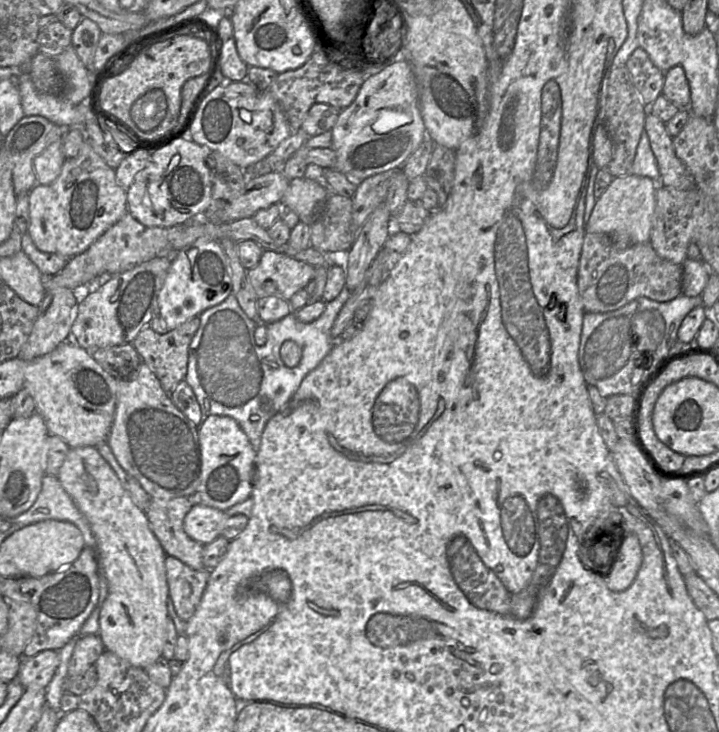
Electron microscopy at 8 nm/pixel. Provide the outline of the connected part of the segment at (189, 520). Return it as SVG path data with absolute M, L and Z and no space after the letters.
M195 503L184 518L184 531L193 540L207 545L221 535L224 511Z

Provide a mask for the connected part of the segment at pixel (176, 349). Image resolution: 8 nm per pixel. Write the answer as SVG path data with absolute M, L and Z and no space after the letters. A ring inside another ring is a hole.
M196 316L165 334L158 334L150 326L144 327L132 342L142 362L151 368L159 379L163 390L168 394L174 390L180 381L185 380L189 346L199 325L200 319L199 316Z

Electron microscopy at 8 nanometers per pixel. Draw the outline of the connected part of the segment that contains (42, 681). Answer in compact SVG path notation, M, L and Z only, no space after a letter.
M44 650L35 656L21 657L17 679L26 688L44 688L51 682L59 665L59 653Z

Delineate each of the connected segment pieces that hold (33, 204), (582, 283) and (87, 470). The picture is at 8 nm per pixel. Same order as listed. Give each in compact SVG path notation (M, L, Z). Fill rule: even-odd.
M86 139L76 157L65 159L60 175L52 184L36 184L29 192L27 232L40 251L72 258L86 251L128 212L126 190L118 183L115 169L105 163Z
M585 233L578 265L577 287L584 311L591 313L614 311L639 297L668 302L682 293L682 267L659 257L650 242L621 247L606 234Z
M96 447L70 448L57 477L90 525L99 568L104 572L108 583L108 595L101 607L98 633L105 651L111 651L131 665L144 669L162 657L168 623L169 590L165 569L167 554L150 528L146 512L133 502Z

